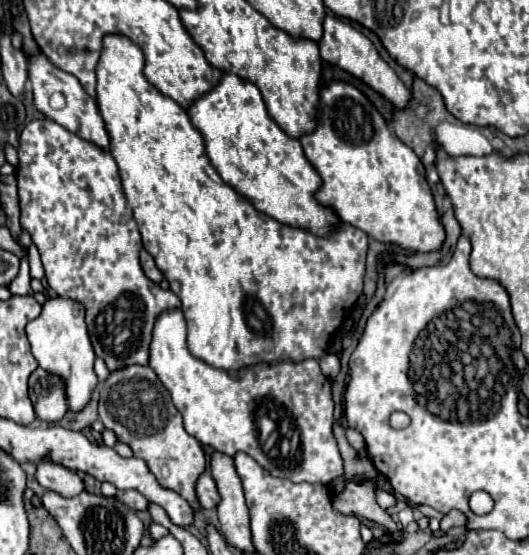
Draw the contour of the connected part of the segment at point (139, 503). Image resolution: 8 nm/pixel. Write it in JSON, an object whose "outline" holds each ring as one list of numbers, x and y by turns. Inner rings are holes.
{"outline":[[133,489,129,493,121,493,121,501,125,501,125,505,129,505,135,511,147,511,149,507,149,499,141,493,133,493]]}

